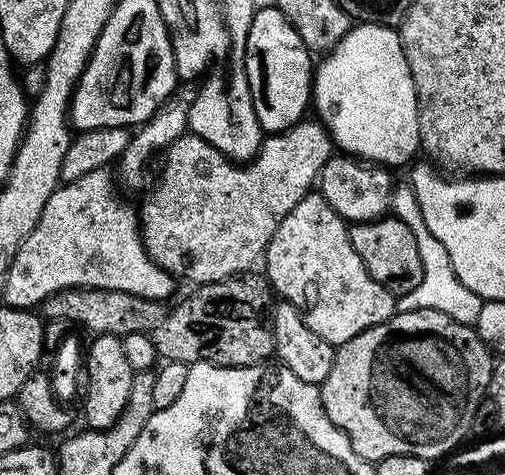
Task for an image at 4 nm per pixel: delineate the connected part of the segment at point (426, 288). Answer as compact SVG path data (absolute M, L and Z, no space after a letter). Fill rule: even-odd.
M408 183L394 184L393 194L389 200L392 216L398 217L407 227L411 227L411 235L415 235L415 243L419 243L419 259L423 259L423 283L415 287L407 295L397 297L395 301L396 308L402 313L412 309L434 309L443 311L443 315L451 315L464 325L473 325L476 317L479 315L482 305L482 298L475 296L470 289L463 287L451 267L451 259L447 259L447 250L443 248L443 243L427 231L427 222L423 220L423 211L419 211L419 199L415 199L415 191Z

